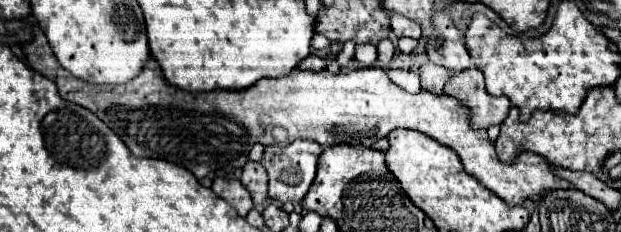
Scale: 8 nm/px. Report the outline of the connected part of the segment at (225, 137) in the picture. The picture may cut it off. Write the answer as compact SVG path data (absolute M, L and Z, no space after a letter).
M40 28L34 30L34 40L22 50L30 66L58 86L64 100L98 114L98 118L122 138L134 156L170 160L190 170L198 180L224 166L242 168L256 142L264 146L286 146L298 138L308 138L324 148L336 144L370 148L376 140L388 136L388 132L396 128L412 128L454 148L464 170L510 206L520 206L526 198L538 202L544 194L558 188L574 188L568 180L558 178L552 172L552 164L540 154L522 152L514 164L502 162L488 140L486 130L470 128L468 110L462 108L456 98L446 94L436 96L428 90L410 94L396 86L380 68L352 70L348 74L292 70L284 78L258 80L246 90L192 94L168 84L154 58L150 58L142 72L126 84L100 86L74 78L54 58Z

